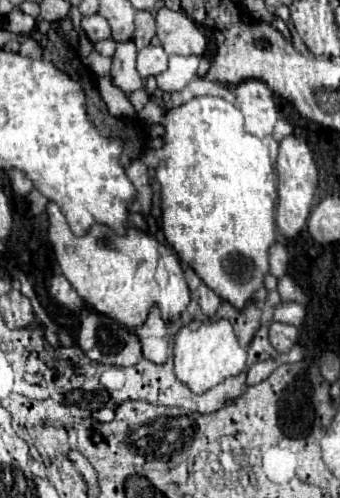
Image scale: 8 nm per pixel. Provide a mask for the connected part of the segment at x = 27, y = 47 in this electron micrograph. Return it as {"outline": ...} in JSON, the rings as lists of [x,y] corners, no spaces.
{"outline":[[[29,38],[29,40],[25,40],[25,42],[21,44],[19,54],[25,56],[25,58],[41,58],[41,46],[39,46],[33,38]]]}

